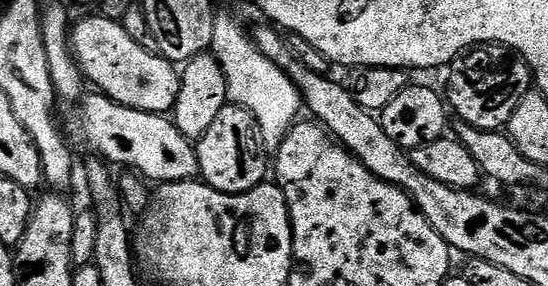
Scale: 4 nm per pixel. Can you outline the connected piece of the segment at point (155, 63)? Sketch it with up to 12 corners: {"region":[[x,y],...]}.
{"region":[[75,21],[83,78],[121,106],[169,115],[179,67],[121,21]]}

